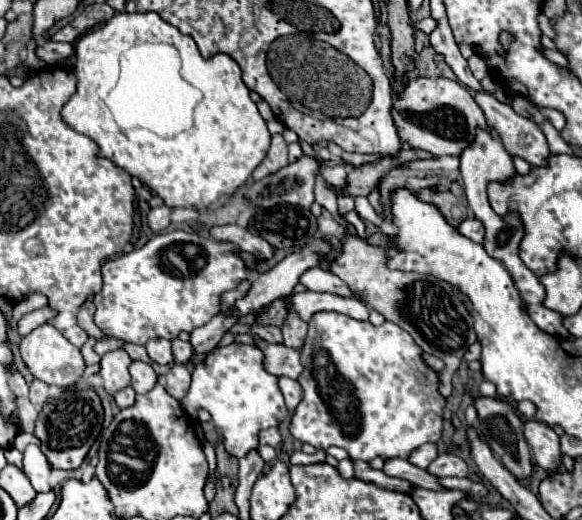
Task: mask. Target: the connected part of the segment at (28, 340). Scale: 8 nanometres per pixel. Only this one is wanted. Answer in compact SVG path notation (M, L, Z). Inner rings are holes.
M42 324L42 326L34 328L30 334L26 334L20 342L20 354L34 378L38 378L46 384L56 384L56 386L64 386L64 388L74 386L86 368L80 350L76 346L72 346L52 324Z

